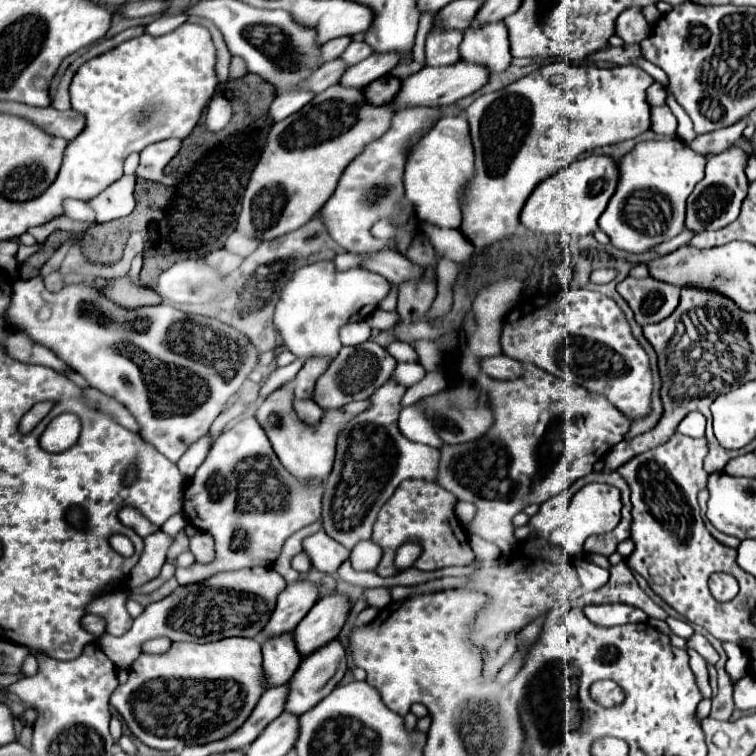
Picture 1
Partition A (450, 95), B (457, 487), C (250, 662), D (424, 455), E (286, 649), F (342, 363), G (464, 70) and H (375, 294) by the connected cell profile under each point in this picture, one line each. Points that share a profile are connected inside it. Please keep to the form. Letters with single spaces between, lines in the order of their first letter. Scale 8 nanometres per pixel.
A G
B
C
D
E
F
H

